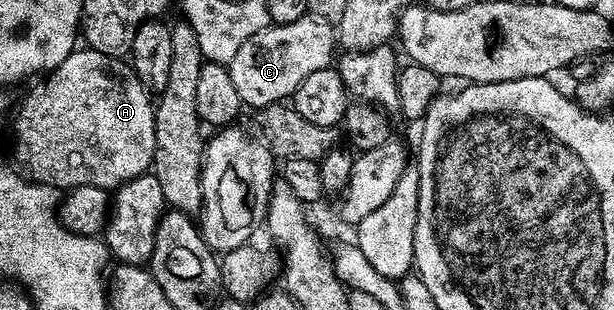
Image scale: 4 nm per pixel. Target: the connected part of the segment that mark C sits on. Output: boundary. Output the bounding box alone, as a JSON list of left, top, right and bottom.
[226,16,337,108]

